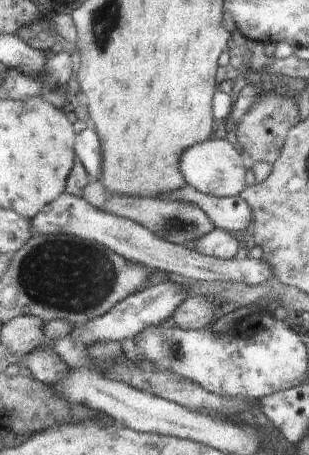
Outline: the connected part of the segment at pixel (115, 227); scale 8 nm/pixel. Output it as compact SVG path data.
M68 192L32 220L32 231L34 231L35 236L69 234L86 241L94 241L110 248L123 259L141 264L152 270L162 273L167 272L196 281L233 282L254 287L274 278L272 265L263 258L251 259L246 257L246 259L241 260L224 260L201 255L185 246L168 243L168 241L156 237L138 223L122 217L114 217L114 215L94 207L85 198L72 197Z

